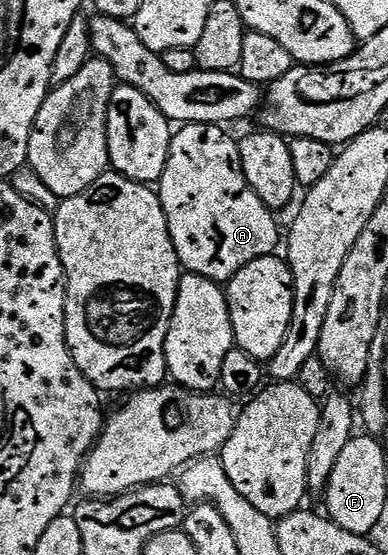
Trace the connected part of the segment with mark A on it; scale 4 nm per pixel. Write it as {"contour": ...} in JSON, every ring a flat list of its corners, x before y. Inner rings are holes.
{"contour":[[183,124,171,135,168,162,156,191,168,222,170,237,178,255,178,263,187,273,203,276,225,285,248,262,275,255,280,248,278,220,267,204,260,202,256,190,244,178,238,140,230,137,225,127,216,124]]}

